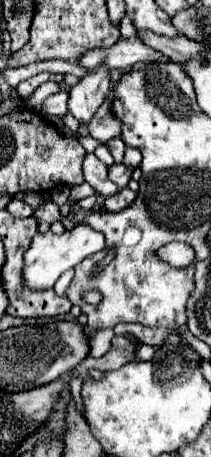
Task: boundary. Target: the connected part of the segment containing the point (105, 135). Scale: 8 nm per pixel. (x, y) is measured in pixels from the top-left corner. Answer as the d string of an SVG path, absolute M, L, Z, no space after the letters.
M112 93L108 95L108 99L104 99L100 113L96 113L94 119L90 121L88 133L102 143L120 135L120 119L116 119L116 115L112 115Z

